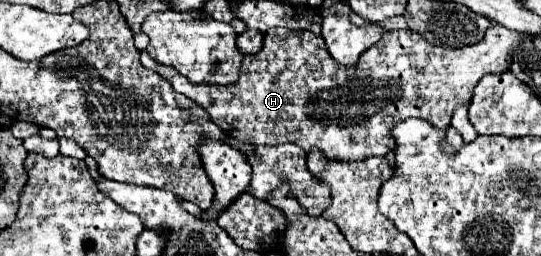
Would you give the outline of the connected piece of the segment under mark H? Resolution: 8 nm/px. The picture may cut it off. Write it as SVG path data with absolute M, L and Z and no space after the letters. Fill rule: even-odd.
M492 23L484 41L462 49L436 47L432 43L426 43L422 35L410 29L388 31L374 47L364 51L364 55L358 59L356 65L346 67L330 57L324 39L314 35L312 31L274 27L266 33L264 47L260 53L244 55L238 83L232 83L230 87L210 87L210 85L190 83L186 77L178 75L178 71L174 71L172 67L154 63L154 59L150 59L146 51L142 53L142 65L168 79L178 93L202 105L210 113L212 121L232 139L238 139L242 143L254 143L254 145L296 143L304 151L318 147L328 159L358 161L372 155L386 157L388 151L394 151L392 127L402 119L418 117L418 119L426 119L428 123L434 123L434 127L438 129L448 129L452 113L460 105L470 103L474 87L484 75L490 73L498 75L508 71L512 61L510 53L522 41L524 35L510 31L498 23Z

